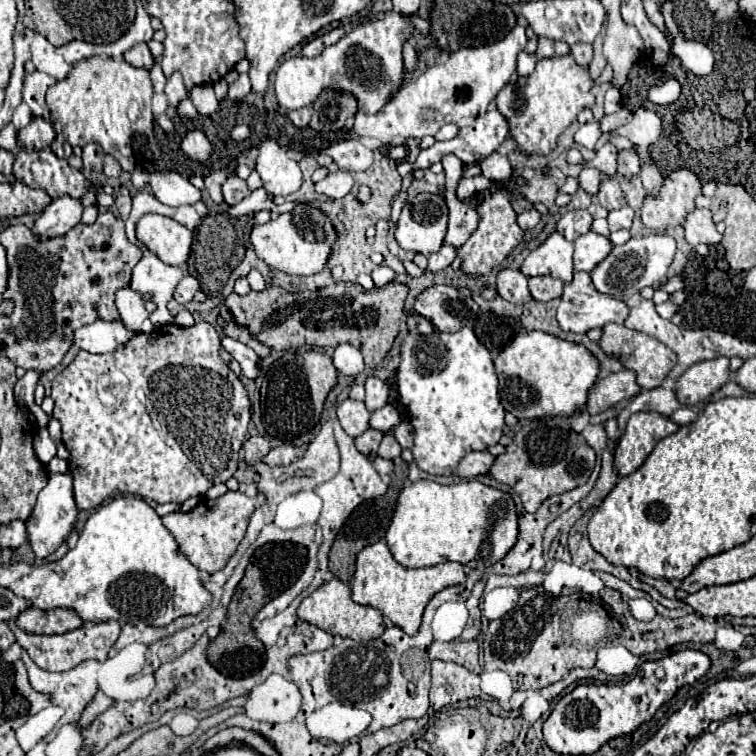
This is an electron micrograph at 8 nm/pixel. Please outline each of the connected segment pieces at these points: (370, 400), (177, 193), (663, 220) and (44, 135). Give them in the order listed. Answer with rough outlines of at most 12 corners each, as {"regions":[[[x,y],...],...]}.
{"regions":[[[377,377],[365,383],[365,405],[369,411],[385,407],[389,385]],[[175,171],[151,173],[153,195],[171,207],[201,201]],[[689,169],[665,177],[647,197],[641,219],[649,229],[681,225],[695,209],[701,179]],[[33,117],[17,131],[17,145],[39,151],[53,143],[49,121]]]}

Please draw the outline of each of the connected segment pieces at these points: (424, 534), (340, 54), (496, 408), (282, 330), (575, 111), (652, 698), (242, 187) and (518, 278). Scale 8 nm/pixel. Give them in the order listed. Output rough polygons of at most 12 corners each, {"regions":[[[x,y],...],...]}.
{"regions":[[[423,479],[385,541],[409,569],[485,571],[517,543],[509,493]],[[409,17],[359,23],[275,73],[283,111],[333,89],[373,115],[401,87]],[[473,329],[407,335],[397,389],[413,457],[455,475],[505,409]],[[271,285],[225,305],[273,351],[361,349],[373,369],[399,333],[407,287]],[[571,55],[541,59],[497,111],[523,155],[549,155],[593,107]],[[711,659],[645,661],[623,685],[577,685],[543,723],[561,755],[631,735]],[[237,175],[223,185],[227,205],[237,205],[251,189]],[[521,271],[497,273],[497,293],[511,303],[533,299]]]}

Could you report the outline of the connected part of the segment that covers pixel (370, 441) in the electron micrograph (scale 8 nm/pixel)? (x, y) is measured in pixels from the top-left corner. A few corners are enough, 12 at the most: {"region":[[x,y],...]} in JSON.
{"region":[[377,429],[355,437],[363,455],[377,453],[383,437]]}

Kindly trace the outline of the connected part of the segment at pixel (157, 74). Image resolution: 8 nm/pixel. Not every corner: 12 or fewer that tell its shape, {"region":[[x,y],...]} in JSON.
{"region":[[159,63],[151,69],[153,89],[161,93],[165,87],[165,75],[163,75]]}

